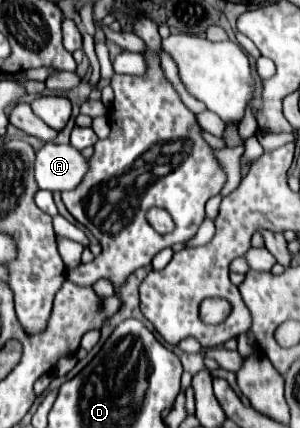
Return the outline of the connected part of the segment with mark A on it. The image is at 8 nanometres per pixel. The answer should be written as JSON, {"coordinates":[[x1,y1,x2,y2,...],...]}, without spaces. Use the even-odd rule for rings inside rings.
{"coordinates":[[46,143,36,151,34,177,40,189,66,191,74,189,86,173,88,161,72,145]]}

